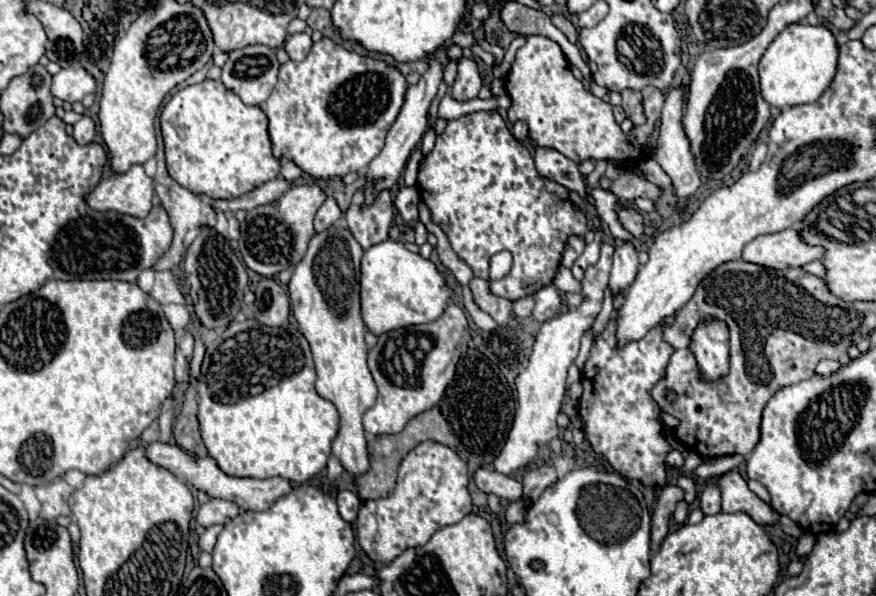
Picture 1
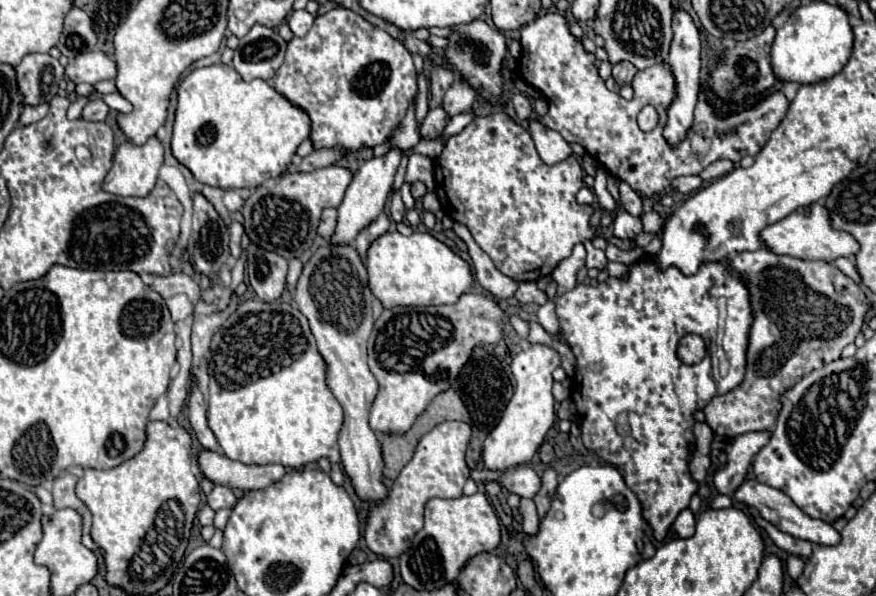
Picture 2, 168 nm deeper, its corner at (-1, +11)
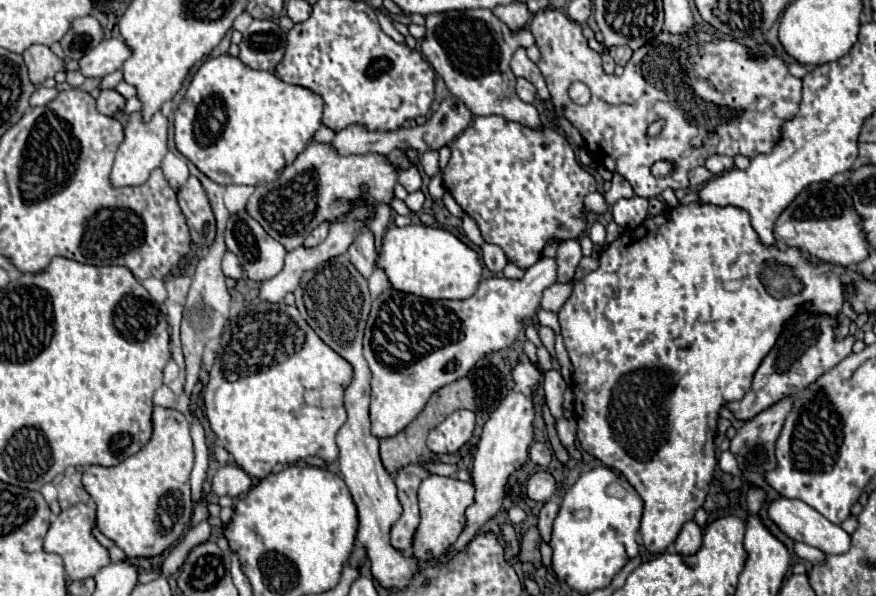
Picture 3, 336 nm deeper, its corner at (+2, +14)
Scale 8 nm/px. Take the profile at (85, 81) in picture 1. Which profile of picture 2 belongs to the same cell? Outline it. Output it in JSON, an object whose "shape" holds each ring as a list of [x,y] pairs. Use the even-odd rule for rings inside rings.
{"shape":[[[88,51],[84,55],[70,59],[64,69],[64,75],[66,75],[66,81],[72,81],[74,85],[98,83],[102,79],[114,79],[116,65],[102,51]]]}

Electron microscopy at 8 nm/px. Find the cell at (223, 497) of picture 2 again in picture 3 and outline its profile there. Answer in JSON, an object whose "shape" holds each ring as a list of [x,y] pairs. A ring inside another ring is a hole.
{"shape":[[[227,464],[223,466],[215,478],[213,478],[213,492],[217,496],[241,496],[241,494],[247,494],[251,490],[251,478],[239,468],[239,466],[233,466],[233,464]]]}

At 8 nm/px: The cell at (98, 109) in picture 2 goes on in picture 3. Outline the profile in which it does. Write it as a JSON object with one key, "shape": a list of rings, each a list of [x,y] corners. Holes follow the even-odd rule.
{"shape":[[[103,90],[101,96],[97,98],[97,108],[101,114],[115,116],[117,112],[123,112],[125,98],[117,90]]]}

